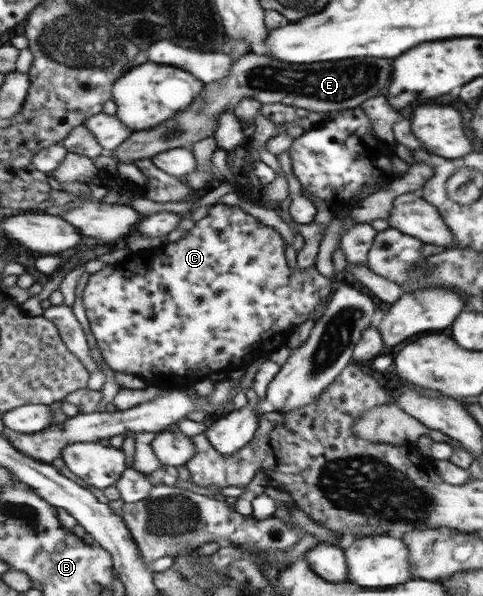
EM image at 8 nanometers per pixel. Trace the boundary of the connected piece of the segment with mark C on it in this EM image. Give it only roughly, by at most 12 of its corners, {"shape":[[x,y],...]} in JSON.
{"shape":[[214,204],[94,273],[114,371],[169,392],[288,347],[332,282]]}

